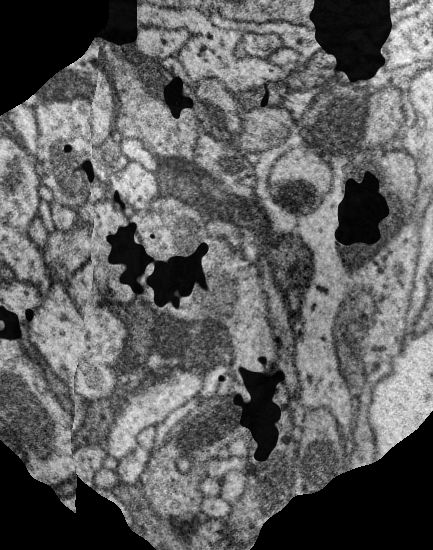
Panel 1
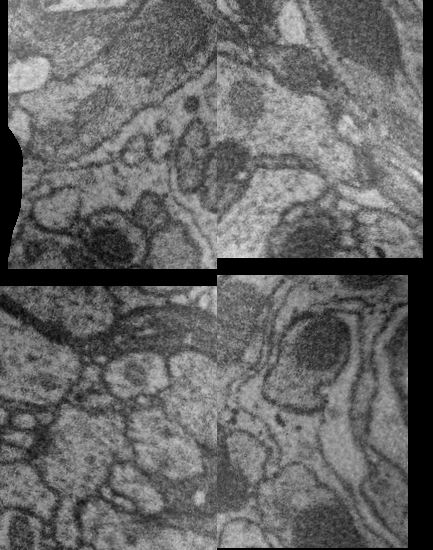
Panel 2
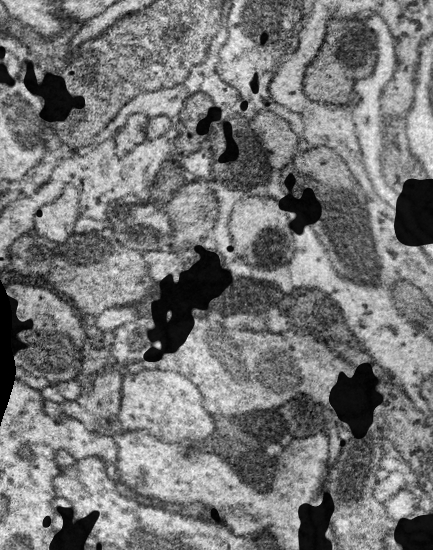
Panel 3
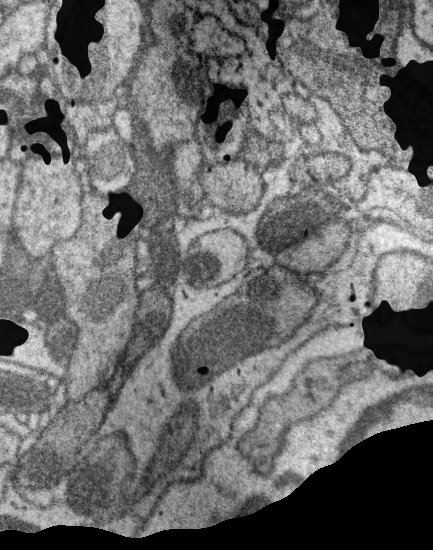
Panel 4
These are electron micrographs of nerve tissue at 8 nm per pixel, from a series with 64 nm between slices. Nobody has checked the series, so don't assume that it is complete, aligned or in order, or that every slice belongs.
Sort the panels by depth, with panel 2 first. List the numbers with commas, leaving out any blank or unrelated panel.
2, 4, 3, 1

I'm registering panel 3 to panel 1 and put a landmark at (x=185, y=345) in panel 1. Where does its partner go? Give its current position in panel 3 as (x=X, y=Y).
(x=285, y=421)

